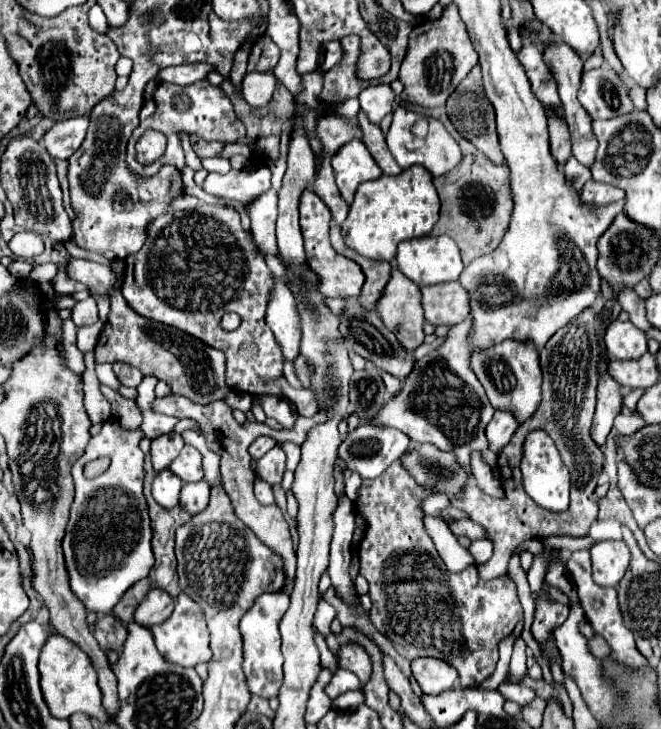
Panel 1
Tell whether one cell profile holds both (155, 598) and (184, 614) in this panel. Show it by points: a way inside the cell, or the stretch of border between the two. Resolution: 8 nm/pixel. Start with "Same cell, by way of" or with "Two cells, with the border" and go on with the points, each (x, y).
Two cells, with the border (151, 628), (153, 625), (163, 623), (163, 621), (166, 621), (171, 616), (171, 613), (173, 613), (174, 611), (175, 602)

